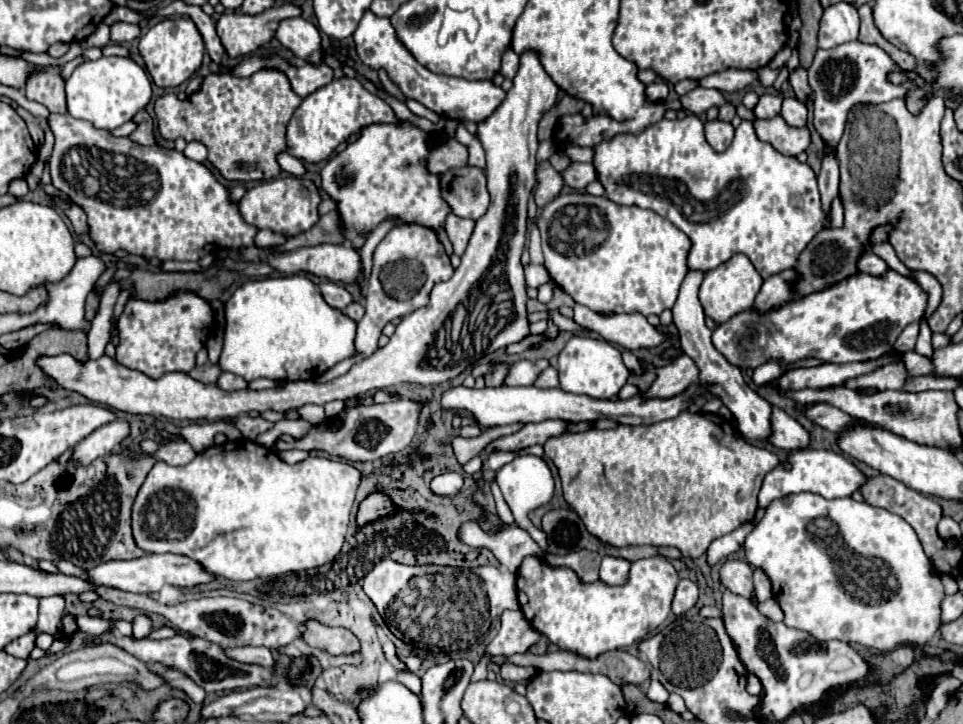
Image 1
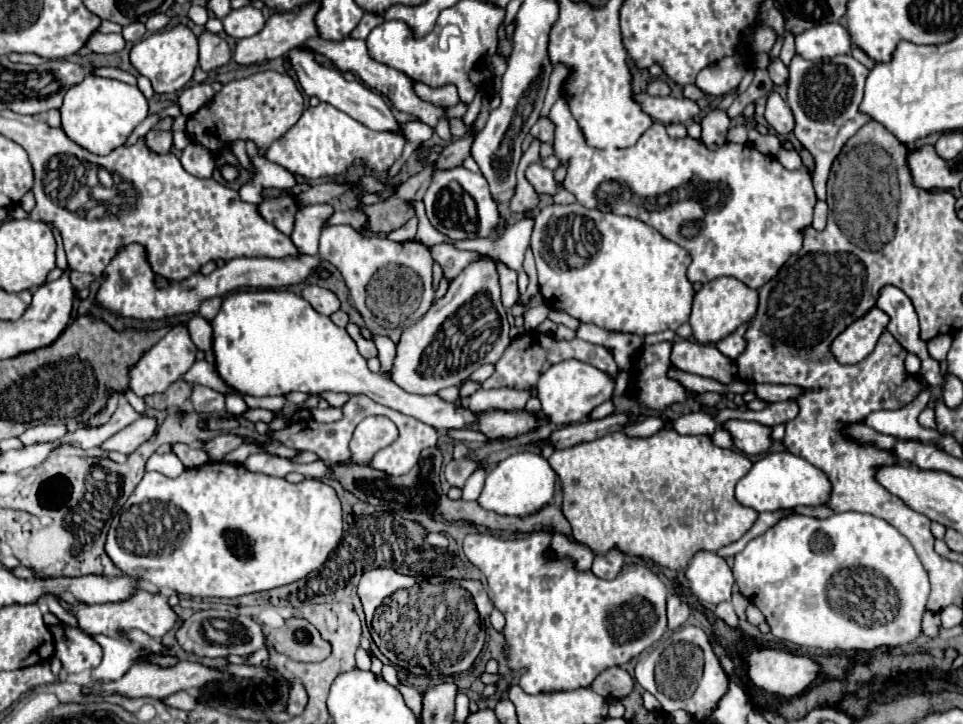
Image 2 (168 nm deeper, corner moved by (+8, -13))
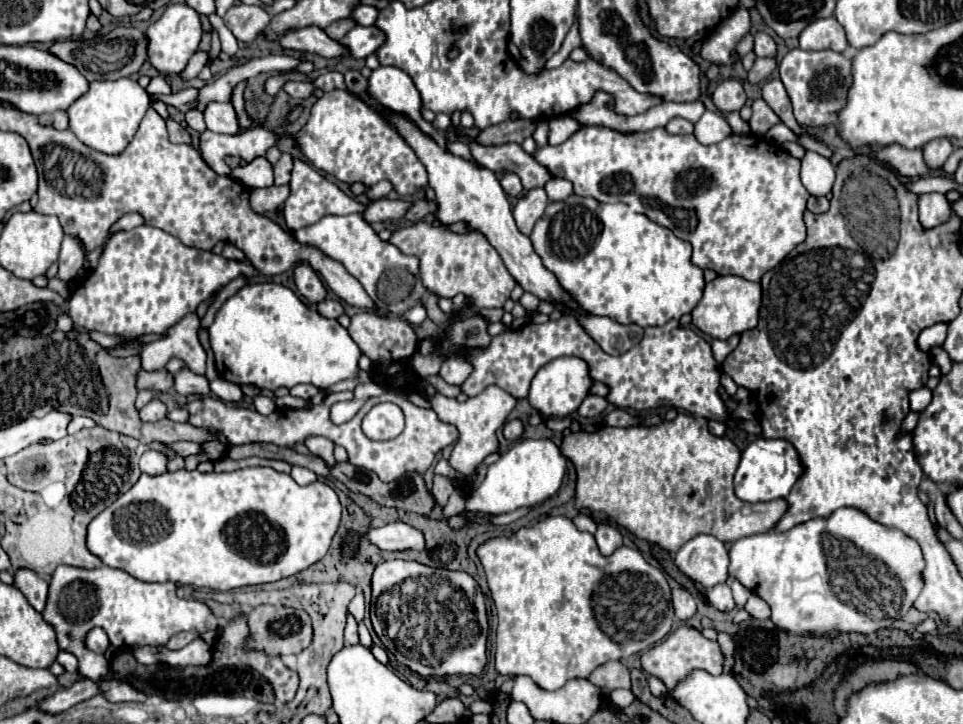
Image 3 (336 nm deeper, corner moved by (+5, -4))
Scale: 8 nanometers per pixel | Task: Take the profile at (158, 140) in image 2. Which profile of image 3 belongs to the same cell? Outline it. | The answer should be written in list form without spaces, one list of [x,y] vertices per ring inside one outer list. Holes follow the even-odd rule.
[[[169,119],[167,121],[167,129],[169,129],[169,141],[171,143],[191,143],[191,135],[187,133],[187,129],[183,125],[179,125],[177,121]]]

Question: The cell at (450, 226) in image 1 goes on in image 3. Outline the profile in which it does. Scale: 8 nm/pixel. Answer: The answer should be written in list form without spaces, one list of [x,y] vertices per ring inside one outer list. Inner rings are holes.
[[[415,223],[411,227],[395,229],[389,243],[393,243],[401,253],[415,255],[419,259],[421,279],[427,291],[437,297],[453,299],[457,293],[463,293],[471,299],[477,309],[483,307],[503,307],[509,299],[517,281],[509,275],[507,267],[499,253],[491,247],[491,243],[481,233],[459,235],[445,227],[433,227],[431,223]]]

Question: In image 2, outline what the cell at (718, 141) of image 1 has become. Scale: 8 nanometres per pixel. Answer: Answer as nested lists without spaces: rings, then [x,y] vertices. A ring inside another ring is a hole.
[[[712,110],[710,114],[706,114],[704,120],[702,120],[702,136],[700,136],[702,144],[710,150],[716,150],[716,148],[724,146],[728,126],[730,126],[730,120],[728,120],[726,112]]]

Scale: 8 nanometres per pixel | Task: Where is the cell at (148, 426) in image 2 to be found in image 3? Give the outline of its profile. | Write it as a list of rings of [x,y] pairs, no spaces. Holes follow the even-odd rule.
[[[153,399],[139,411],[139,417],[143,417],[143,421],[159,421],[165,417],[165,413],[167,413],[165,405],[159,399]]]

